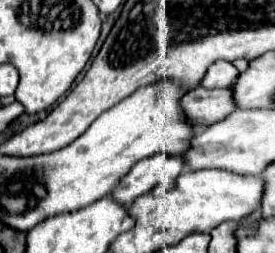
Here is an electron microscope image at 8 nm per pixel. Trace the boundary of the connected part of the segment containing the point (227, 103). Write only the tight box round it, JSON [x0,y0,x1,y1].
[181,88,237,128]

